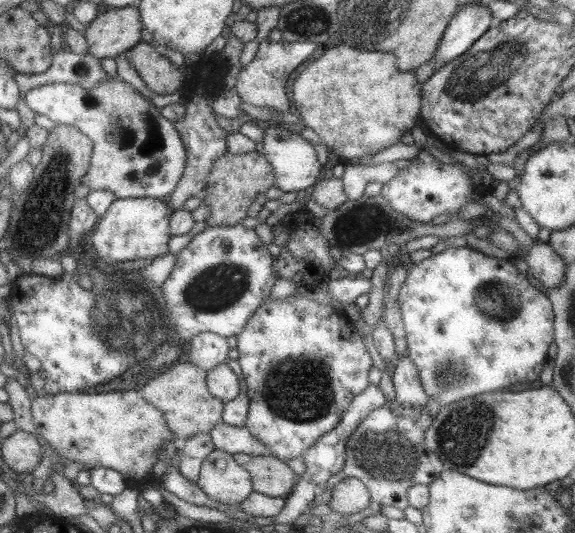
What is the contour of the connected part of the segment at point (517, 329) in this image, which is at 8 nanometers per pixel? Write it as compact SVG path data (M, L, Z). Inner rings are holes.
M469 246L445 248L439 253L423 259L417 264L413 264L407 272L405 281L399 290L397 301L400 305L400 312L406 337L406 356L413 362L417 370L419 383L422 385L425 395L429 400L437 400L439 406L447 406L457 401L462 401L467 397L473 397L480 393L497 391L503 387L509 387L513 383L521 381L535 381L537 384L539 373L543 365L549 359L547 349L553 341L553 318L551 302L545 294L539 292L531 283L527 282L524 273L521 273L515 265L509 263L507 259L487 256Z

